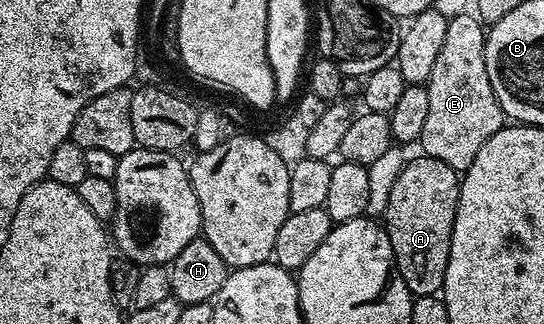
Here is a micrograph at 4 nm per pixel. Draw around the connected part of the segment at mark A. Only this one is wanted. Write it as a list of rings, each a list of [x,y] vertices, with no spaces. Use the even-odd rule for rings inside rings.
[[[418,154],[415,160],[413,158],[407,162],[400,171],[399,178],[393,183],[384,215],[384,227],[392,242],[394,264],[398,268],[400,278],[404,278],[410,295],[415,298],[433,296],[442,291],[452,246],[452,230],[456,222],[459,183],[459,173],[454,172],[452,166],[425,154]]]

